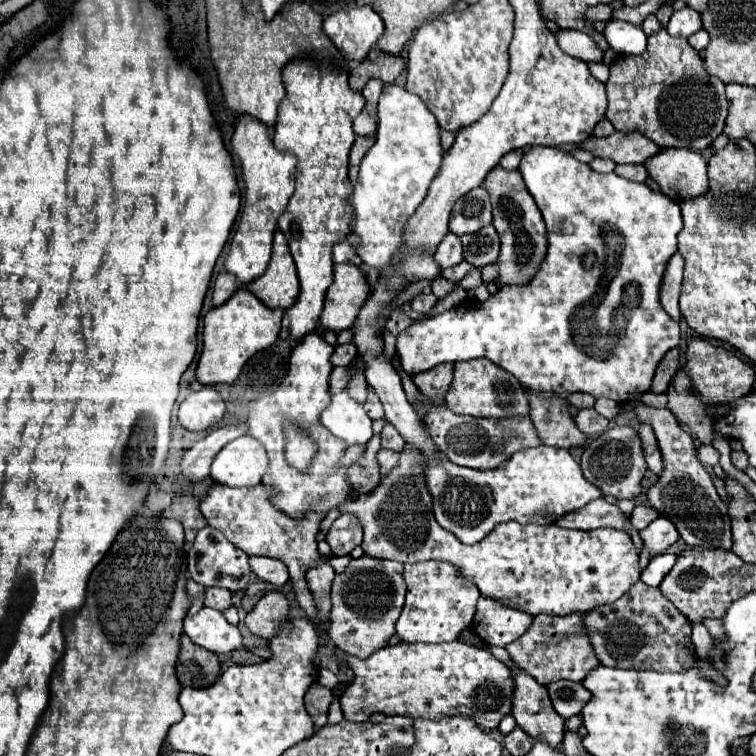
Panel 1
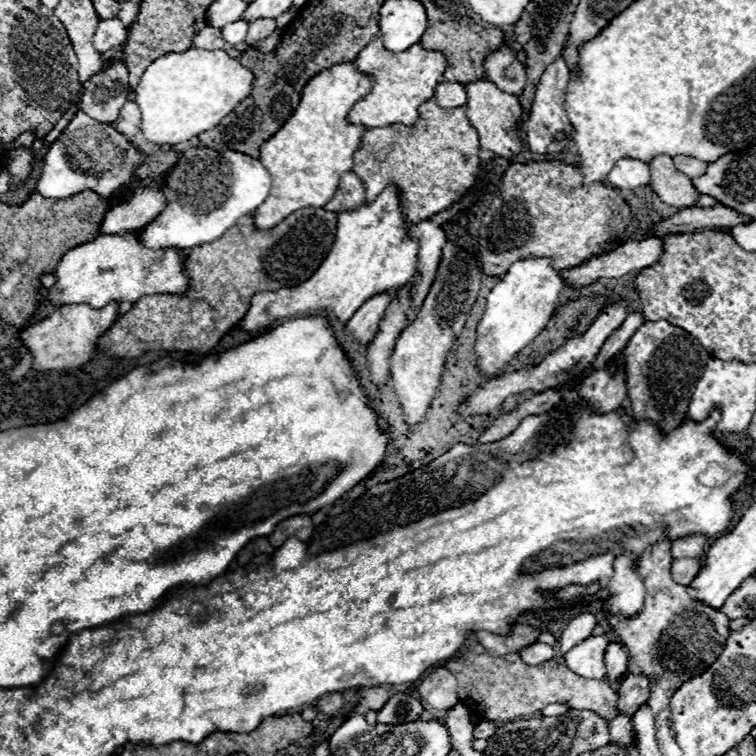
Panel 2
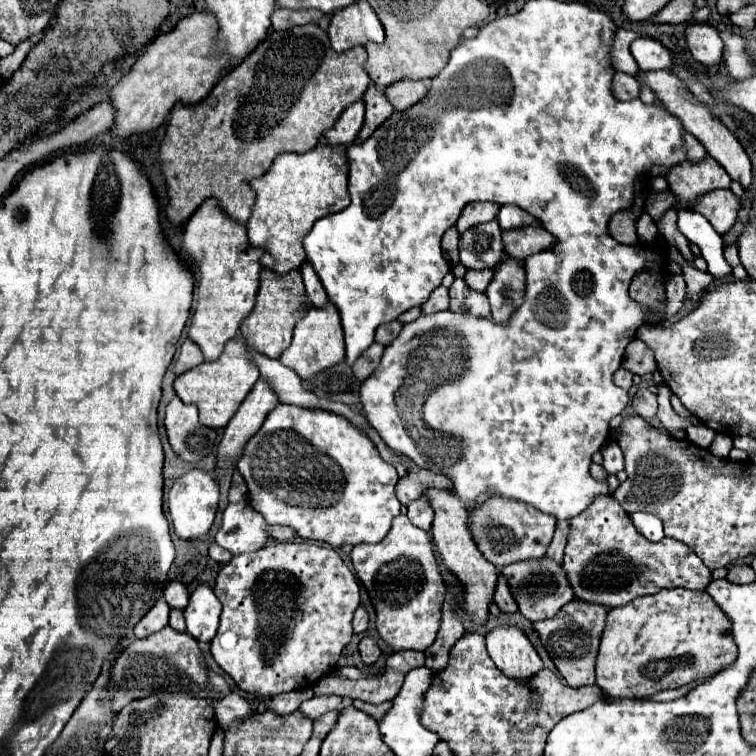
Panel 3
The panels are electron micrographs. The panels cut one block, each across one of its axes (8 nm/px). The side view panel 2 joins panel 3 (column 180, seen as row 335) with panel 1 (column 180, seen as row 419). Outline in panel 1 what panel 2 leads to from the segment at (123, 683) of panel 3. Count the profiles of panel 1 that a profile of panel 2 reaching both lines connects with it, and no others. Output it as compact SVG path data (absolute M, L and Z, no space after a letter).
M186 634L180 638L180 654L176 662L176 678L182 686L210 688L220 676L218 656L196 646Z

